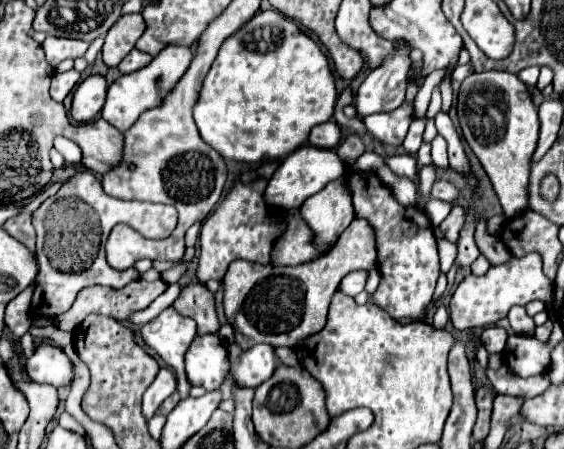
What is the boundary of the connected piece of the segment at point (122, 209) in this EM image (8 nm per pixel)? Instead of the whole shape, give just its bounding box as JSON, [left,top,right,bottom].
[31,172,177,318]

